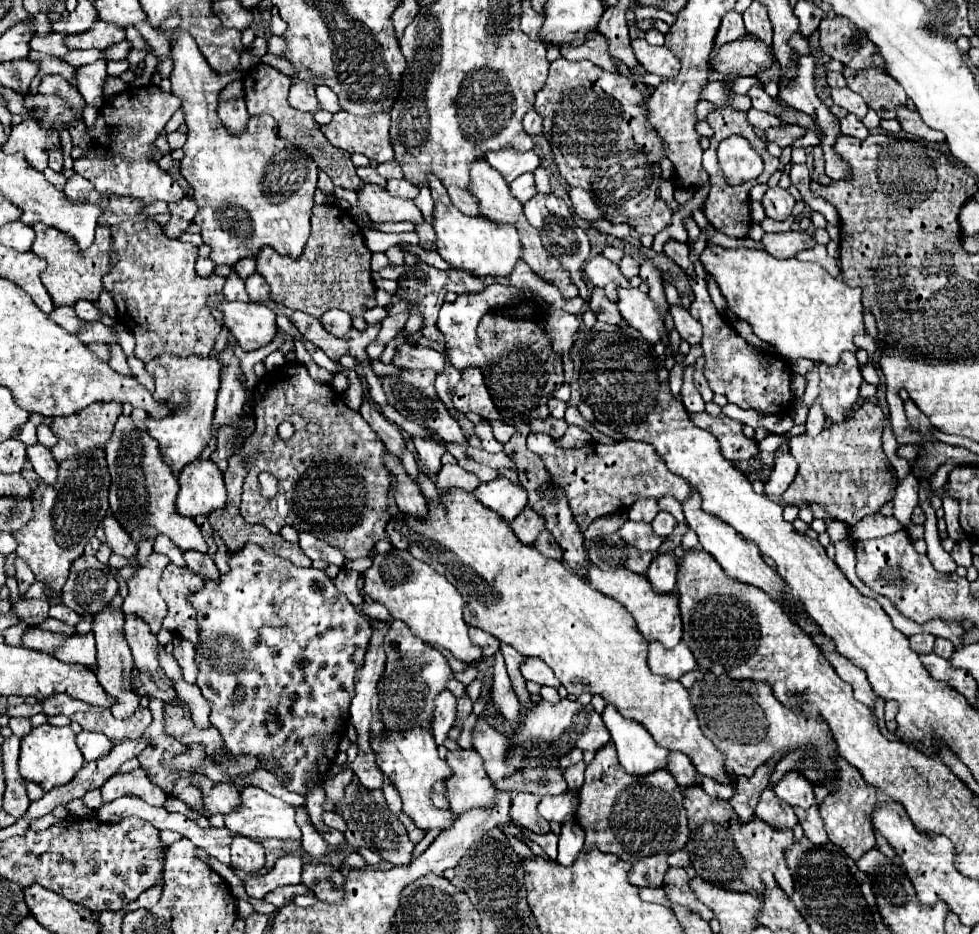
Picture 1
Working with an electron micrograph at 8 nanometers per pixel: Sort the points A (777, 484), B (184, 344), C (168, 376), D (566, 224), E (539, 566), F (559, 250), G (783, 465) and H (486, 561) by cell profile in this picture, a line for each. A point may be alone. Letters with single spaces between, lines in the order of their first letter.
A G
B
C
D F
E H

